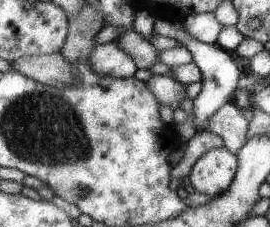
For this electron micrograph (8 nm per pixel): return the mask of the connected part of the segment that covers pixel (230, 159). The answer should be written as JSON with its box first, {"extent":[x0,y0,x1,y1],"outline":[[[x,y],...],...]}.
{"extent":[189,145,238,197],"outline":[[[217,145],[192,167],[189,173],[191,185],[196,191],[217,197],[230,188],[238,167],[238,155],[223,145]]]}

